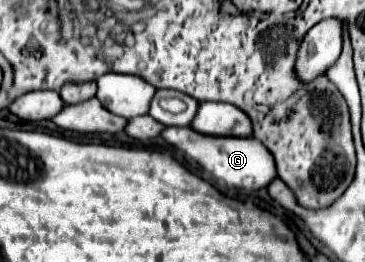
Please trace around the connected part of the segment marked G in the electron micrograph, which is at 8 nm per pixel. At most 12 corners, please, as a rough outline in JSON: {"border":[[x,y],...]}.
{"border":[[191,127],[161,137],[237,189],[277,177],[255,137],[211,137]]}

